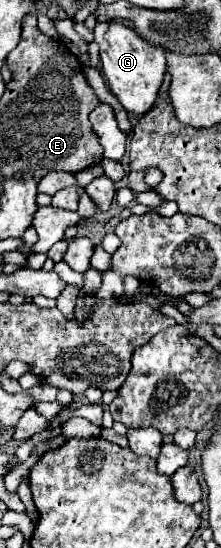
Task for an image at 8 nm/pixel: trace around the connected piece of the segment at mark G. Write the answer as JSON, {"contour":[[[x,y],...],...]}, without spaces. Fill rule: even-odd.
{"contour":[[[119,22],[97,24],[93,32],[95,32],[95,42],[99,44],[101,72],[109,84],[109,90],[117,96],[123,108],[133,116],[147,114],[157,100],[163,76],[165,76],[167,48],[163,44],[155,46],[143,40],[139,34],[135,34],[133,28],[123,26]]]}

